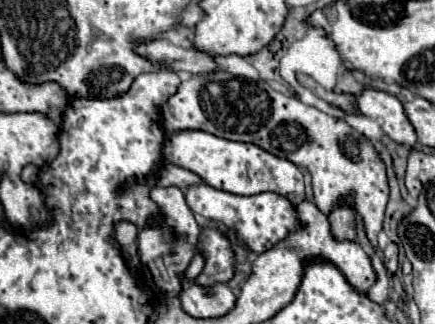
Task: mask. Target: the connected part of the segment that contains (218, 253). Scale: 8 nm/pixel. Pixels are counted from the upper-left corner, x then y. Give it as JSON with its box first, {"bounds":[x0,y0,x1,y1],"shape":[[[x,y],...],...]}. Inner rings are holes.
{"bounds":[195,225,235,289],"shape":[[[201,225],[201,235],[195,247],[195,253],[203,253],[205,267],[199,277],[195,277],[195,285],[203,285],[211,289],[217,283],[229,283],[235,275],[235,255],[225,231],[215,225]]]}

